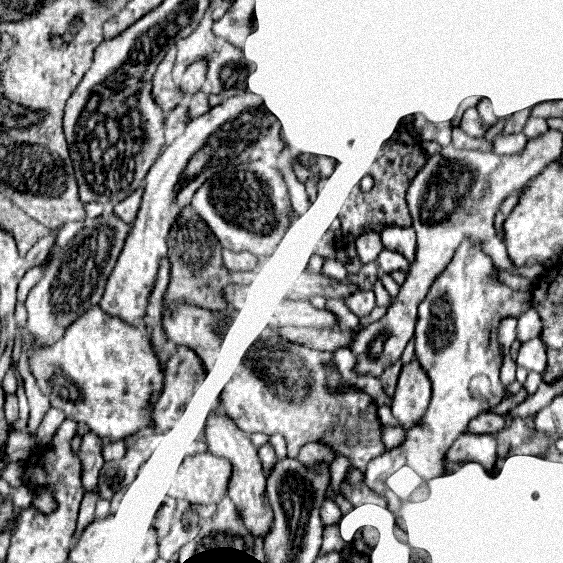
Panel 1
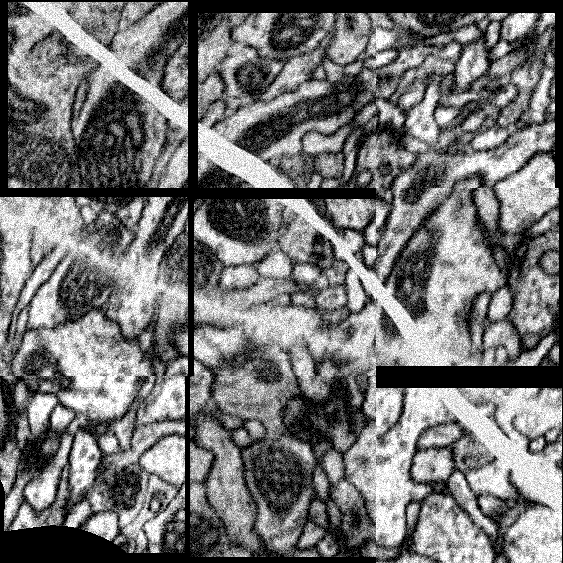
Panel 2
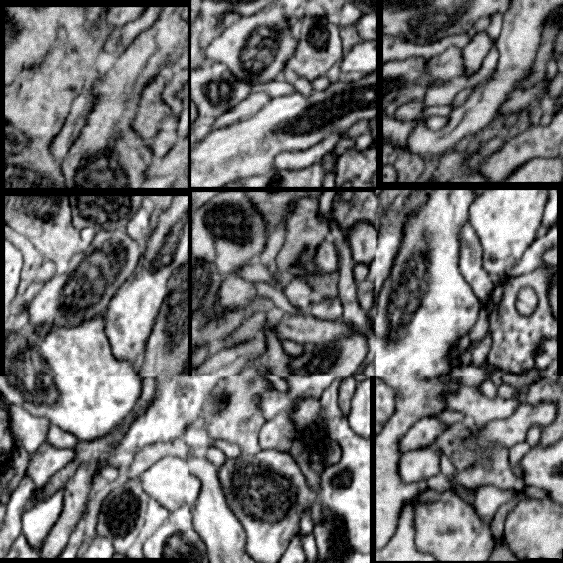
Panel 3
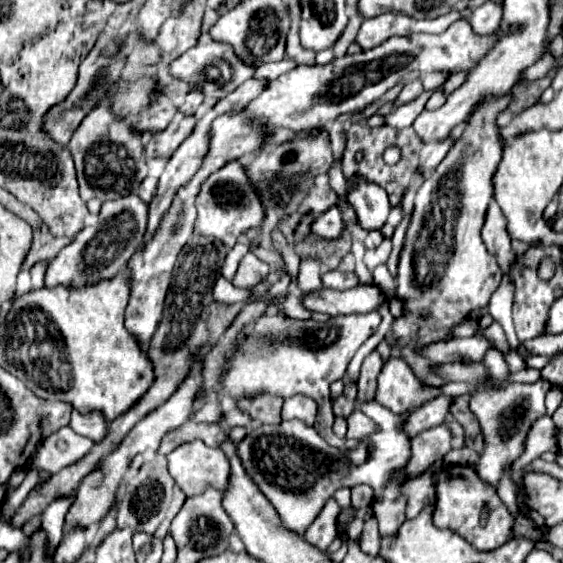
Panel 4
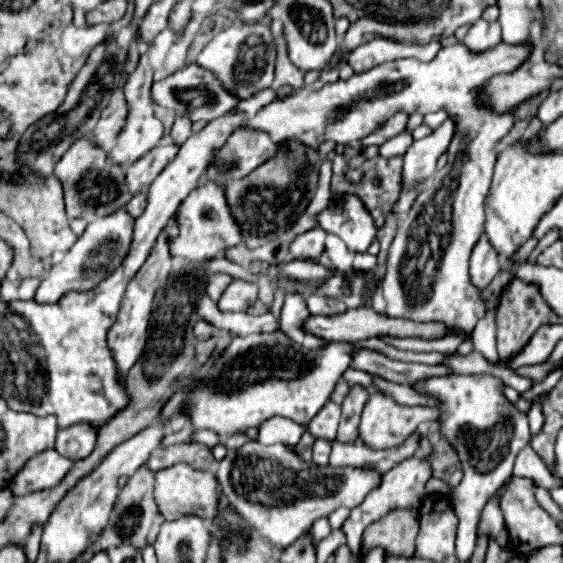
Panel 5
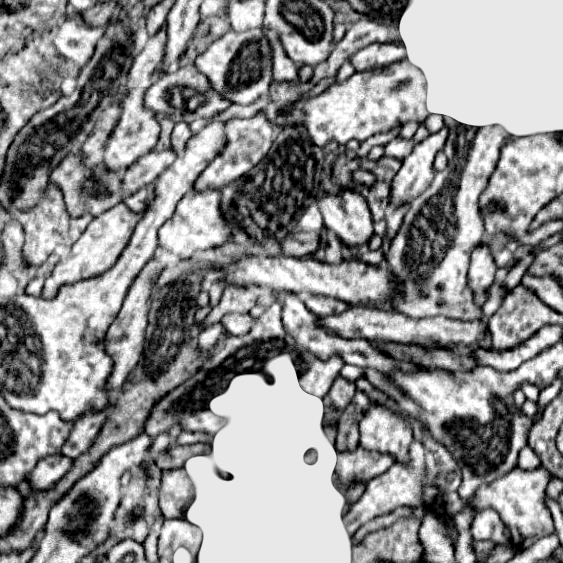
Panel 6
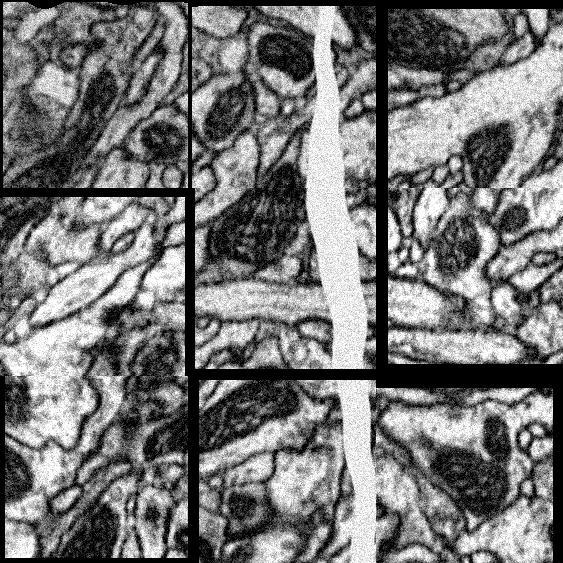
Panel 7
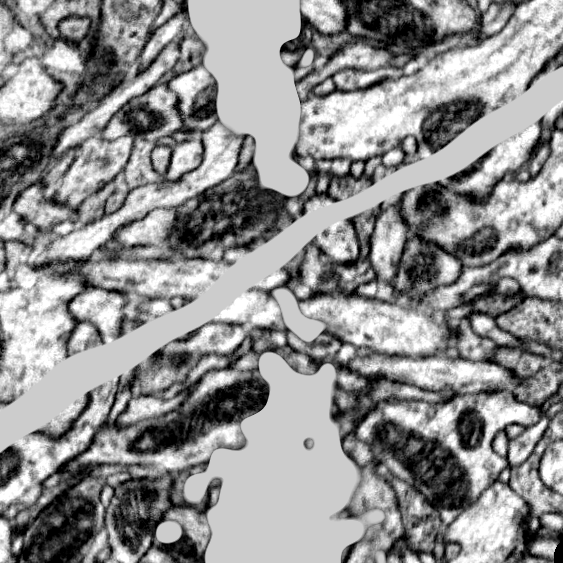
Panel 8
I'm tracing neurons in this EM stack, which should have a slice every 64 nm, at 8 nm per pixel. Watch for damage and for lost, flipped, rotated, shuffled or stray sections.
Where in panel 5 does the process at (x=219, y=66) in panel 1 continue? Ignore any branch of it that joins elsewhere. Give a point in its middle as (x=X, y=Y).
(x=194, y=93)

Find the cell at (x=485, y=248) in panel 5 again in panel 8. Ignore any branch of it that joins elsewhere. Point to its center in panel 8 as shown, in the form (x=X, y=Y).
(x=471, y=347)

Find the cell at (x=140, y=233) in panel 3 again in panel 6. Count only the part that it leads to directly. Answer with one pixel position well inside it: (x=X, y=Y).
(x=136, y=202)

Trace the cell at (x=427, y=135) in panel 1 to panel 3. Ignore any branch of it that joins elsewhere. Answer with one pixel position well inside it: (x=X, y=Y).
(x=522, y=24)

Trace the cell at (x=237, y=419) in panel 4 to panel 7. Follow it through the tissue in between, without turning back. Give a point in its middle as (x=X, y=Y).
(x=168, y=475)

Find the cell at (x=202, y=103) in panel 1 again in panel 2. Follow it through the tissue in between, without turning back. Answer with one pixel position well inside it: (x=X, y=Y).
(x=212, y=117)

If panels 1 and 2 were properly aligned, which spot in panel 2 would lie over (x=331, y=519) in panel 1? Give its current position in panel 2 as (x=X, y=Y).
(x=313, y=511)

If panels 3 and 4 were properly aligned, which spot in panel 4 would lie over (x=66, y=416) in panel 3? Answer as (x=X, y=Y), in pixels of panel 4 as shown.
(x=85, y=403)

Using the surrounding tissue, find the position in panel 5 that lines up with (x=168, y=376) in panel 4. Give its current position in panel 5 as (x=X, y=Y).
(x=151, y=397)

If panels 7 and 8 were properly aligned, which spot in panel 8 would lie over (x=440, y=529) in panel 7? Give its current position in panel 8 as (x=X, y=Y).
(x=416, y=529)

